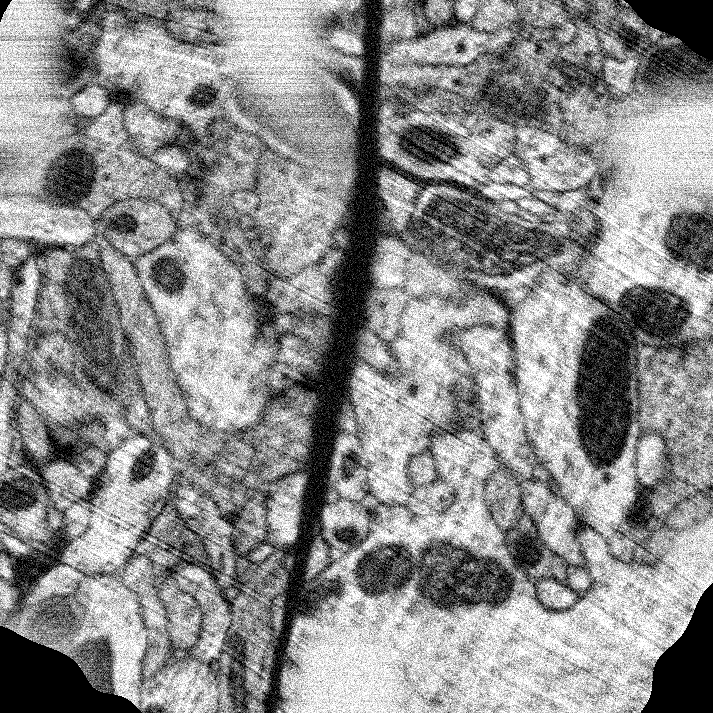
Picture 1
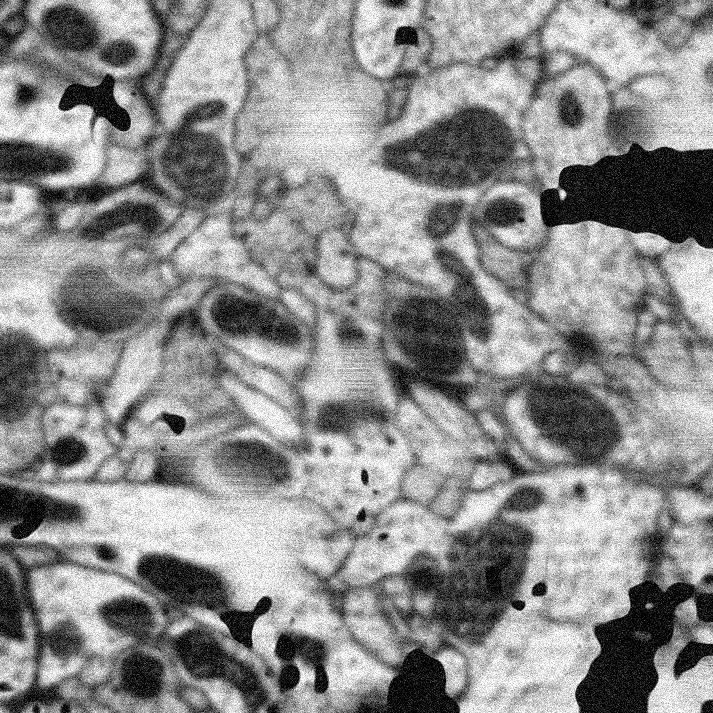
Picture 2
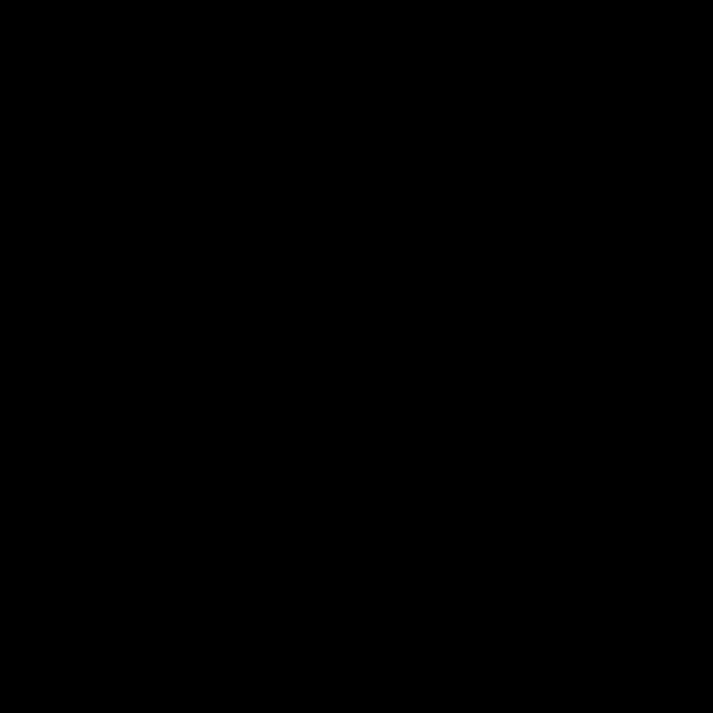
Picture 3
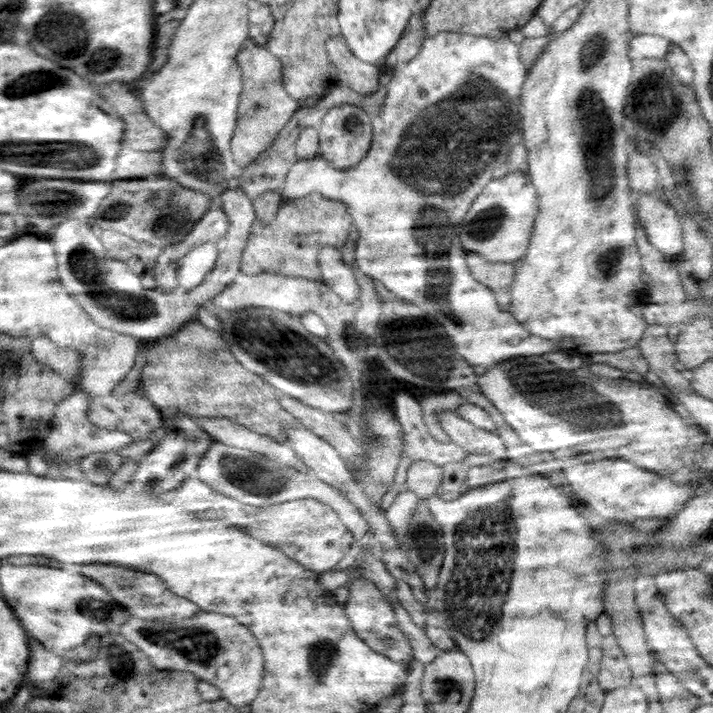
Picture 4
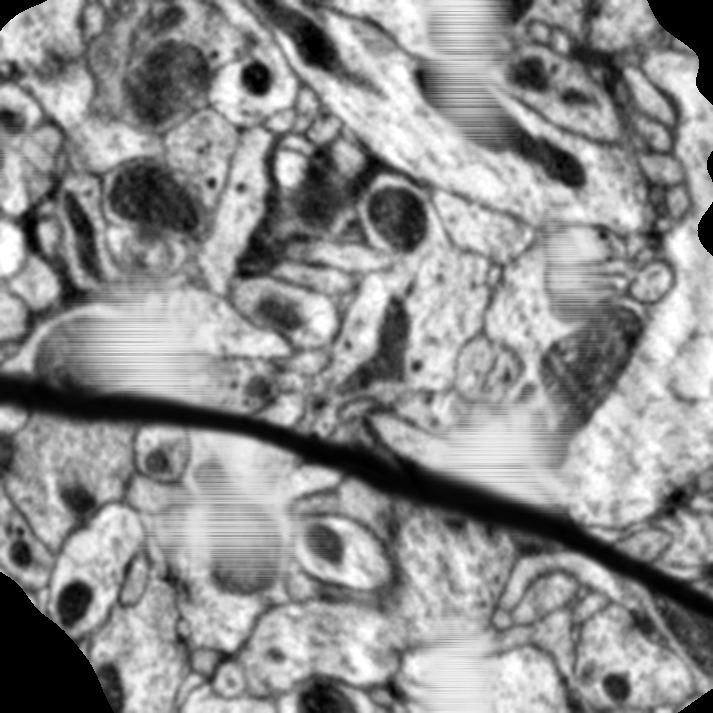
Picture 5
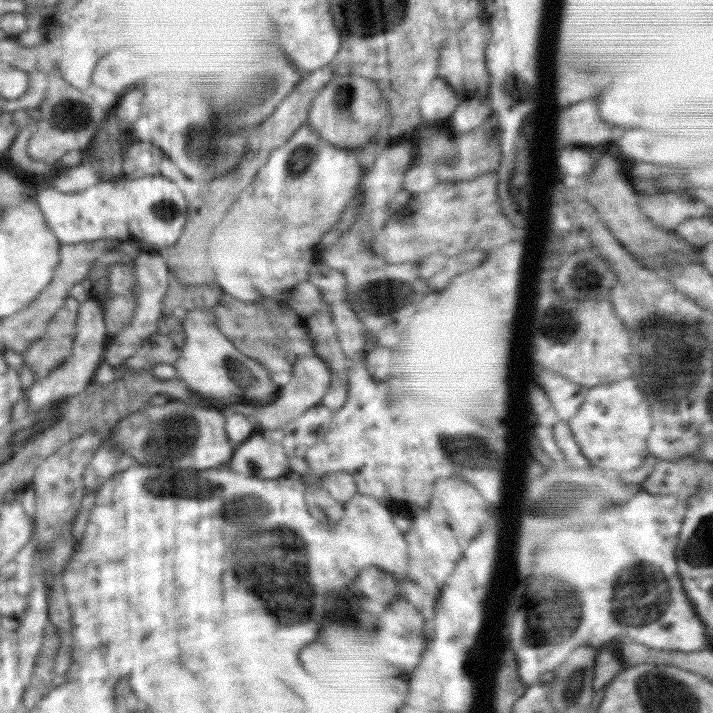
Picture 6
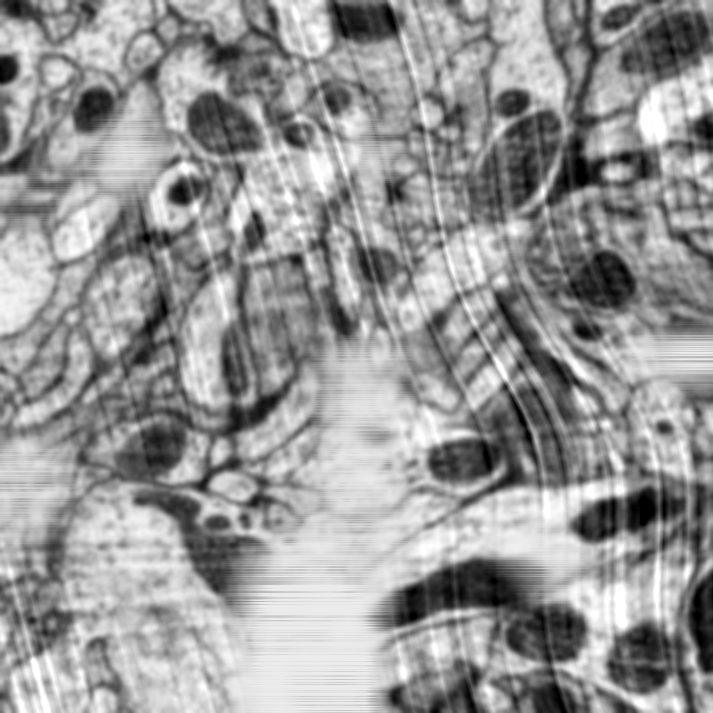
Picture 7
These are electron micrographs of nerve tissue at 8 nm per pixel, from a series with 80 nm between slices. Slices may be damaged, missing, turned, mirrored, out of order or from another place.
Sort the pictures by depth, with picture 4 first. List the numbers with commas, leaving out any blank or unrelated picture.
4, 2, 5, 7, 6, 1

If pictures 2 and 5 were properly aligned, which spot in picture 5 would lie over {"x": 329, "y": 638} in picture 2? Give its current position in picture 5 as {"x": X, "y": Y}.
{"x": 576, "y": 197}

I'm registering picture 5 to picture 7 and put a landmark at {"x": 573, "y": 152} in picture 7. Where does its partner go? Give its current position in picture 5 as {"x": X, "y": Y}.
{"x": 54, "y": 302}

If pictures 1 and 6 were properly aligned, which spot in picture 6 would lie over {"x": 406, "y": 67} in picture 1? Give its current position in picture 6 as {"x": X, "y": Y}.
{"x": 621, "y": 250}

